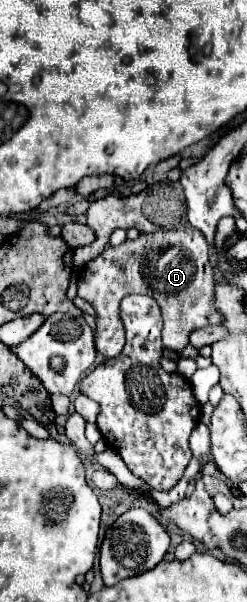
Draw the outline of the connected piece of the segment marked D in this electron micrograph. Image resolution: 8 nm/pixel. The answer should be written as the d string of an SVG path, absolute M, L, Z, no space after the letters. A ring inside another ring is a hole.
M187 226L177 232L139 234L137 240L125 240L121 246L107 246L95 260L83 266L77 296L91 302L97 312L97 350L105 358L115 358L125 344L123 322L119 318L119 302L123 296L153 296L163 314L163 346L181 352L189 344L191 330L207 326L207 316L215 312L211 306L213 284L215 272L209 244L197 228Z

